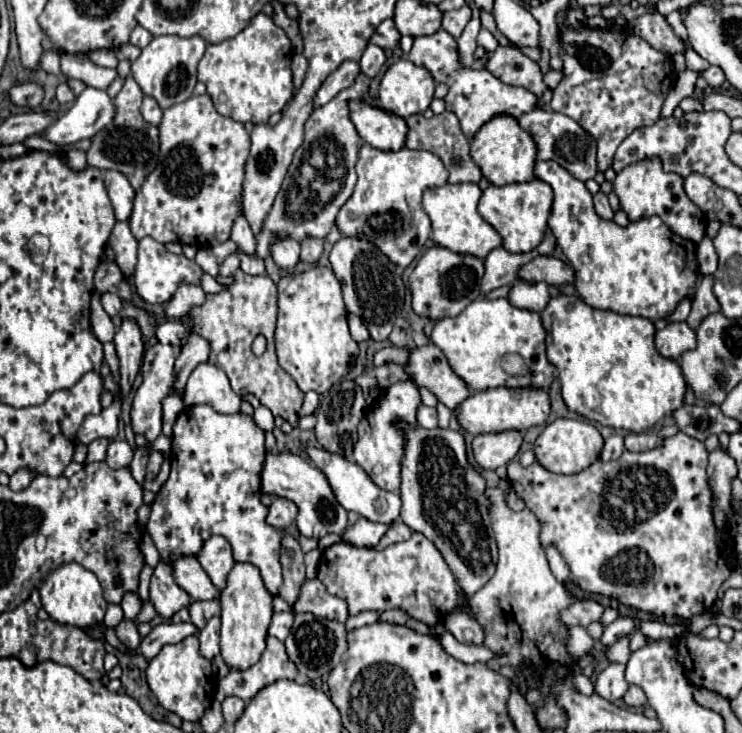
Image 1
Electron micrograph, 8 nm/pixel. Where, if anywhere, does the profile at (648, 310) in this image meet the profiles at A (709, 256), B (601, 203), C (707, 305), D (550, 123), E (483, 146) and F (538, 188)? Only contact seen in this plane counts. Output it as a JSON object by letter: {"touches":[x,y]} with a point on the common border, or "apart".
{"A":{"touches":[696,259]},"B":{"touches":[597,213]},"C":{"touches":[696,288]},"D":{"touches":[562,167]},"E":{"touches":[533,168]},"F":{"touches":[552,198]}}

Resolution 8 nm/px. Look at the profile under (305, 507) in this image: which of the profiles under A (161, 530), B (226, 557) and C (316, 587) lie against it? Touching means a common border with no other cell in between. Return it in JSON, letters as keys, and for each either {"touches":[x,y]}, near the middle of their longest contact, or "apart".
{"A":{"touches":[260,473]},"B":"apart","C":"apart"}

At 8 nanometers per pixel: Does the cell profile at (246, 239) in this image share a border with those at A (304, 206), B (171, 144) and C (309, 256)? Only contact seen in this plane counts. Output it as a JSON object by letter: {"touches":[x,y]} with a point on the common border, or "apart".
{"A":{"touches":[254,245]},"B":{"touches":[232,224]},"C":"apart"}

